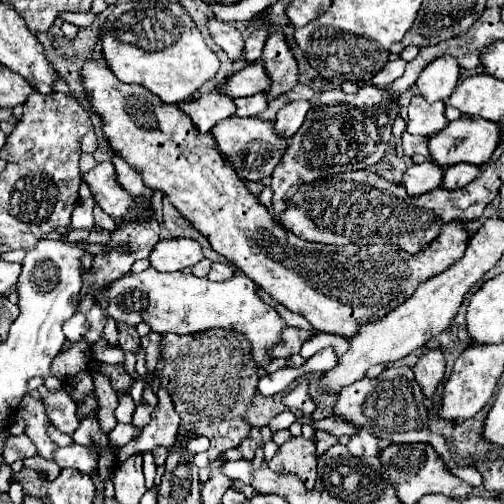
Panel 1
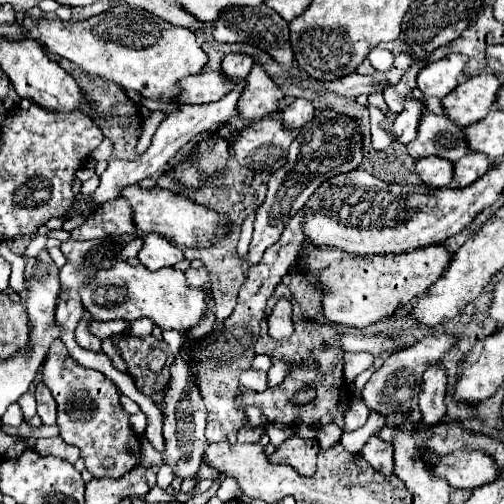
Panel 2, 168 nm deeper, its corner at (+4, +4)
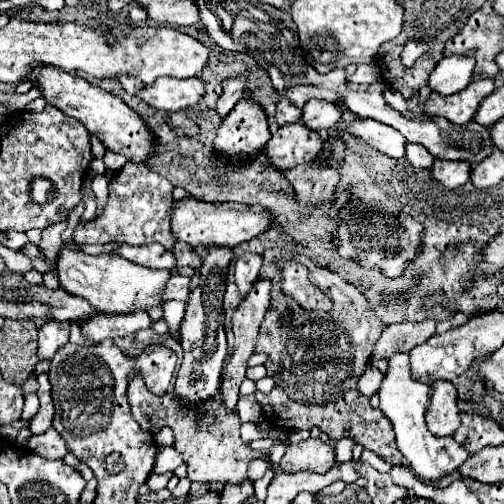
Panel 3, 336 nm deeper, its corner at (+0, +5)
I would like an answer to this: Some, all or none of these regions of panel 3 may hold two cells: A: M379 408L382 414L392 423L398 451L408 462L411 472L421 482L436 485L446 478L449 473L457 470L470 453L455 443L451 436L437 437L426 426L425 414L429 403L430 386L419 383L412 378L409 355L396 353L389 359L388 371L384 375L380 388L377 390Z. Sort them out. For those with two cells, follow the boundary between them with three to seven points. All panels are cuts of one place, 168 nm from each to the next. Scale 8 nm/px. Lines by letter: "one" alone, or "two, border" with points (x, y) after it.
A: one

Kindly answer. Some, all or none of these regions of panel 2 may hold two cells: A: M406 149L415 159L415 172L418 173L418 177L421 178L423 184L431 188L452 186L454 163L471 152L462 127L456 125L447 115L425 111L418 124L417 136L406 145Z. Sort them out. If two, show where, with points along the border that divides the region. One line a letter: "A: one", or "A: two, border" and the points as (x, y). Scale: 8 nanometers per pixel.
A: two, border (415, 159), (437, 155), (453, 163)

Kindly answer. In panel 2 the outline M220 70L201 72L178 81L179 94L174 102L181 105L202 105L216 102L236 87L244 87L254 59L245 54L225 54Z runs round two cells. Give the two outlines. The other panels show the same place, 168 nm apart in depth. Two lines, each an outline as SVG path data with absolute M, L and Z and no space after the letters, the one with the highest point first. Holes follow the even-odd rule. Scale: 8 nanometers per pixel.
M229 53L225 54L221 64L220 71L230 82L240 82L247 78L253 67L254 59L242 53Z
M222 71L201 72L178 81L179 94L174 102L181 105L202 105L216 102L236 87L244 87L245 81L230 82Z

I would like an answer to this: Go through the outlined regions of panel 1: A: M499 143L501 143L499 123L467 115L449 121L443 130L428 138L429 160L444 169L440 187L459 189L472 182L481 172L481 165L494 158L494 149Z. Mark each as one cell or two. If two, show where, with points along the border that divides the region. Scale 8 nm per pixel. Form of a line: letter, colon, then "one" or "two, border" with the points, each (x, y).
A: two, border (479, 167), (475, 164), (459, 162), (444, 169)

